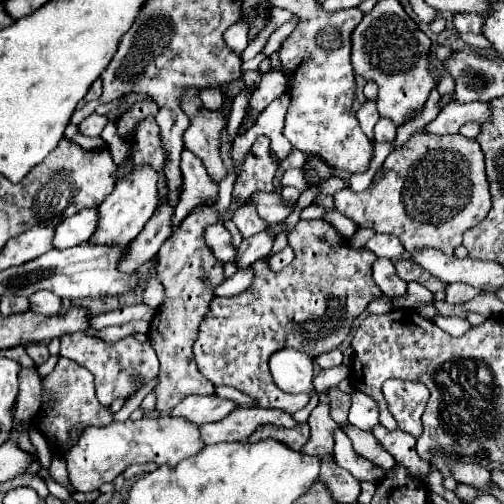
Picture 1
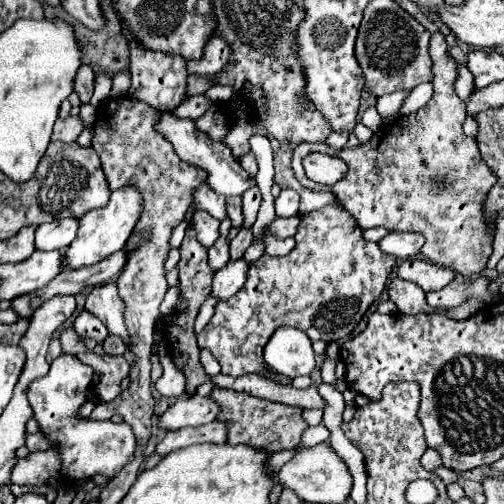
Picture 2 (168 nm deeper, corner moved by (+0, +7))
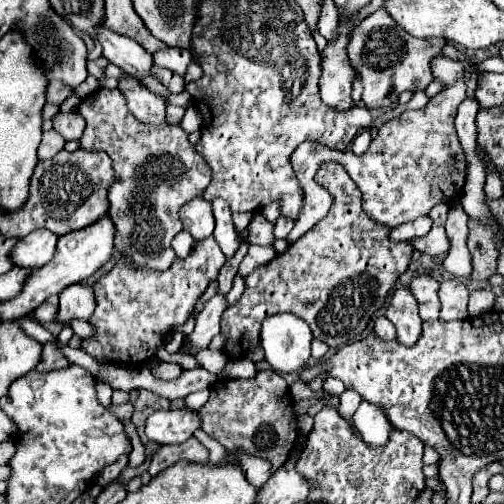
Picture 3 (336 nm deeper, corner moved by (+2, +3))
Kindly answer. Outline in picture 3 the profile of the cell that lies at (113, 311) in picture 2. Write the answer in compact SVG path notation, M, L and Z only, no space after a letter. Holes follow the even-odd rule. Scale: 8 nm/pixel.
M209 236L209 240L195 242L191 254L185 260L175 258L173 266L163 274L139 270L129 262L119 260L119 264L93 286L97 306L91 314L91 324L95 324L97 334L93 336L93 340L83 340L81 348L87 354L93 354L97 360L107 358L109 362L123 362L127 366L141 366L153 360L155 344L165 342L161 338L169 332L171 324L187 322L209 280L217 278L223 262L225 254L221 252L213 236ZM133 324L143 324L139 330L135 328L135 336L139 336L135 338L135 342Z

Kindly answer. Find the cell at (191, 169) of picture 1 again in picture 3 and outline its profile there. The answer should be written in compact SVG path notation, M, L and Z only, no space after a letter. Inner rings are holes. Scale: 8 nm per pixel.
M215 198L213 202L213 214L215 214L215 240L221 246L225 256L233 256L239 248L239 234L233 228L232 213L229 210L229 204L221 199Z

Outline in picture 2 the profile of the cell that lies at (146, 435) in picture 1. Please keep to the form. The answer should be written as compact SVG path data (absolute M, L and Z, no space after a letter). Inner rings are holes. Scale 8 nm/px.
M61 354L51 362L47 376L33 380L27 386L27 400L33 408L33 418L37 420L41 434L45 434L53 448L59 448L60 474L64 480L89 480L95 474L113 478L133 458L135 452L135 434L127 422L115 424L111 420L77 418L77 408L87 402L87 390L77 390L77 386L91 386L91 378L91 366L83 364L75 356Z

